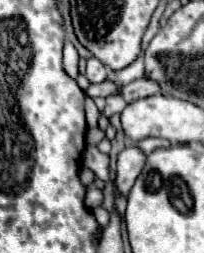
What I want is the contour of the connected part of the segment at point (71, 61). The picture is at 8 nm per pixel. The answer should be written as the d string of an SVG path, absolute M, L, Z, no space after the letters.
M65 39L65 45L63 45L63 65L65 65L67 75L73 77L73 79L77 79L77 61L79 61L77 49L73 47L71 41Z

